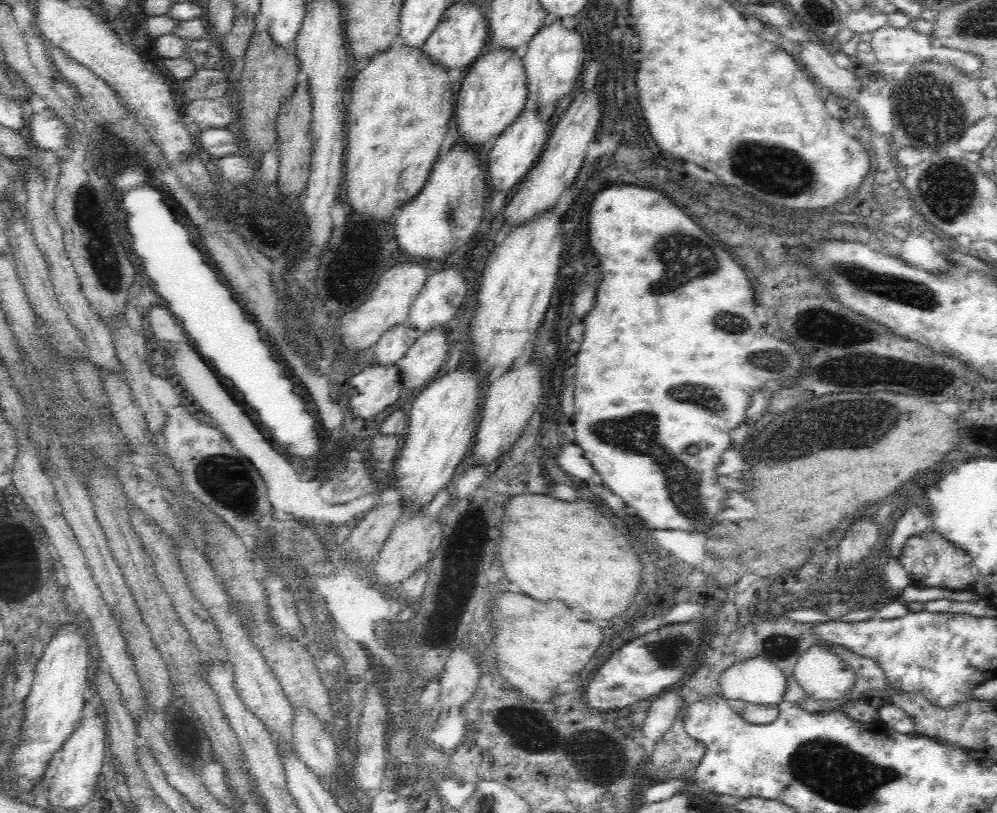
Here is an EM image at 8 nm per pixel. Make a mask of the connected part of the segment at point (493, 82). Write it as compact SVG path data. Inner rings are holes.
M490 50L470 66L456 94L456 130L463 144L472 148L482 148L488 142L502 136L524 110L527 102L527 84L523 69L523 58L502 50Z

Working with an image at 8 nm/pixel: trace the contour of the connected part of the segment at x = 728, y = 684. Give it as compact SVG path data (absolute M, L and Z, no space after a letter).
M764 657L734 664L722 674L720 684L722 697L756 706L780 707L788 691L782 669Z

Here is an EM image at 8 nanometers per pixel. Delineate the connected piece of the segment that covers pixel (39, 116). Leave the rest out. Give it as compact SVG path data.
M47 109L32 114L24 134L28 137L30 144L40 152L51 151L54 156L65 152L67 130L59 118L50 114Z

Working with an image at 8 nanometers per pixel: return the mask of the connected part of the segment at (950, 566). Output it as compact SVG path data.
M924 531L910 536L897 556L898 562L910 576L912 586L941 586L954 590L971 589L978 576L978 569L963 550L945 540L940 533Z

